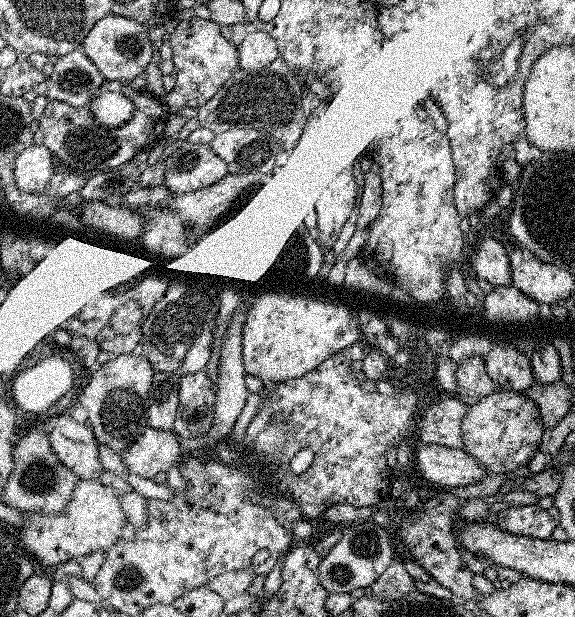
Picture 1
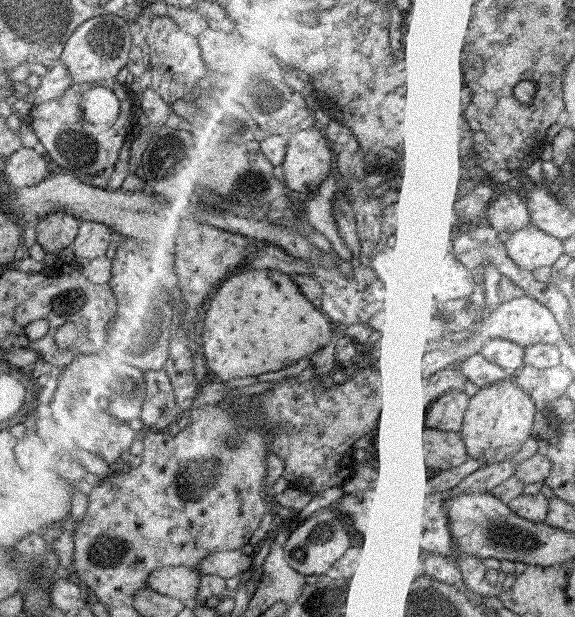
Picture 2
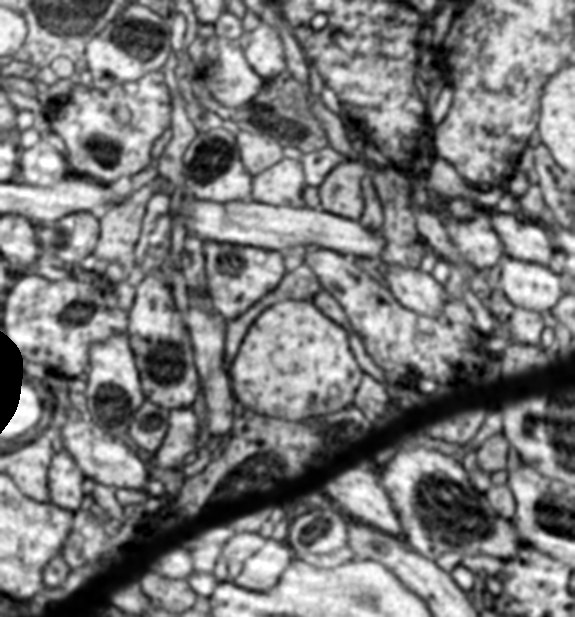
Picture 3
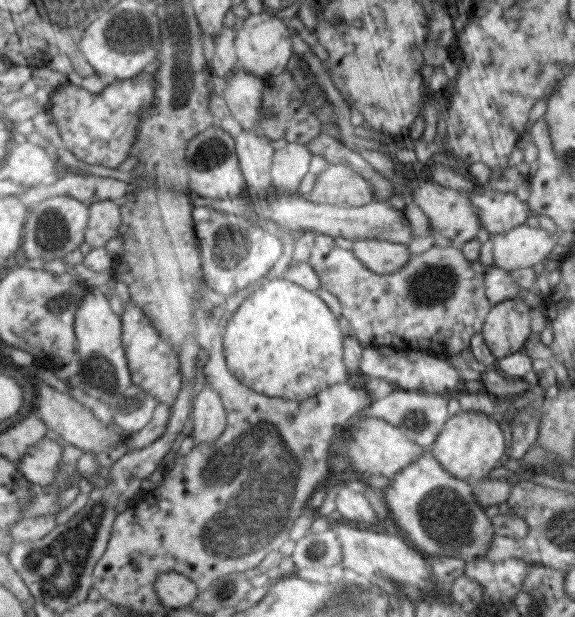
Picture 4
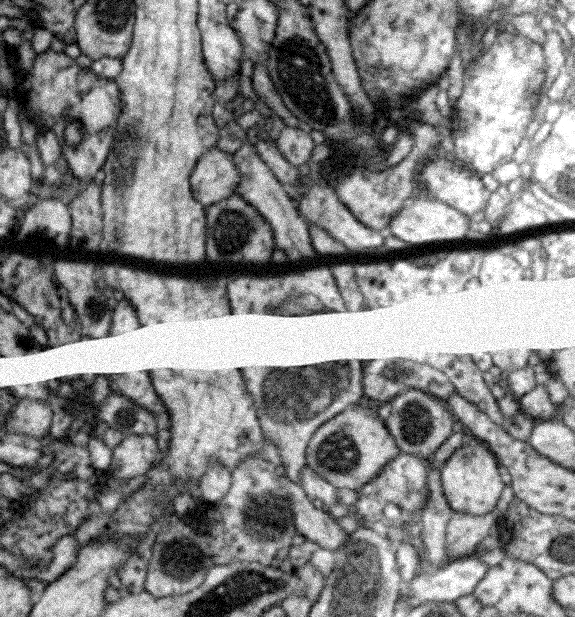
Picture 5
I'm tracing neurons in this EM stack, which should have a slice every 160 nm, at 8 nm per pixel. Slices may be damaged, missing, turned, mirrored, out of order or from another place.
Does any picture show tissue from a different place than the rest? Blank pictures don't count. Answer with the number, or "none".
none

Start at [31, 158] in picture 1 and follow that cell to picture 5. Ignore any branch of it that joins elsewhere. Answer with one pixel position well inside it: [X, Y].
[12, 175]

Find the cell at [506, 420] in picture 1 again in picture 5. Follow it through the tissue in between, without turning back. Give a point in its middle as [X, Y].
[471, 482]

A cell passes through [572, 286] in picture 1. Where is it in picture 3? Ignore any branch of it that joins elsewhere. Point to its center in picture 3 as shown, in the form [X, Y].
[520, 235]

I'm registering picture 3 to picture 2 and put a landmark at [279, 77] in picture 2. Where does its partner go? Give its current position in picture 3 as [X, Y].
[309, 101]

